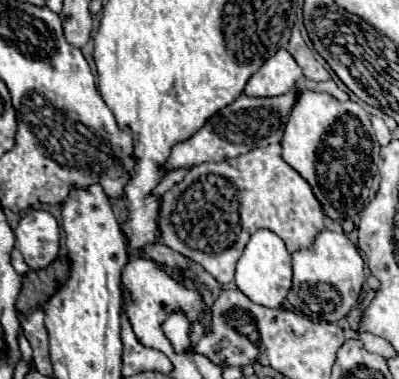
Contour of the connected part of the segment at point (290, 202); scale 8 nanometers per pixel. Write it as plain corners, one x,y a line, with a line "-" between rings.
269,144
265,148
255,148
253,152
241,154
233,160
209,162
191,168
181,182
177,182
161,196
157,226
161,232
161,242
165,246
201,264
209,274
215,276
217,282
227,284
233,280
235,264
247,244
247,238
253,232
257,232
259,228
269,228
277,232
277,236
281,236
289,252
295,252
301,248
309,248
317,232
325,228
325,214
321,212
321,204
317,202
307,180
303,180
301,174
281,158
281,144

